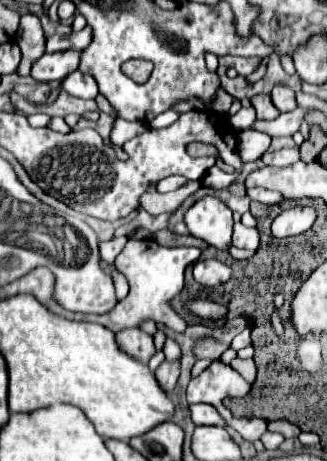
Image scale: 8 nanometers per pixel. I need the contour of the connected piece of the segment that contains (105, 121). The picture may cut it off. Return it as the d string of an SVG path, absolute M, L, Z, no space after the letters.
M105 113L100 114L97 121L97 131L104 140L109 139L113 121L114 119L111 116Z

